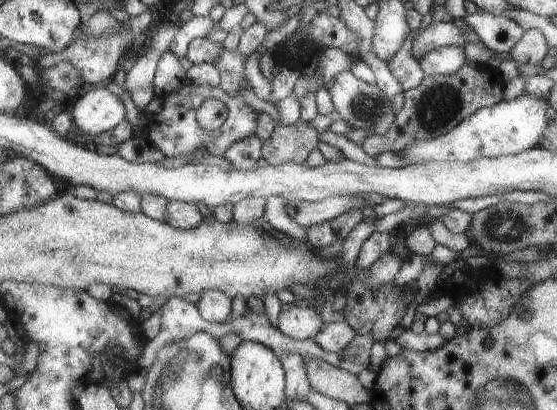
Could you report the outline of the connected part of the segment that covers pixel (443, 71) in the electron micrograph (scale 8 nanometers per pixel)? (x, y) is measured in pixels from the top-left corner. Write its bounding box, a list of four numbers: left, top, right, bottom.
[421,46,466,76]

